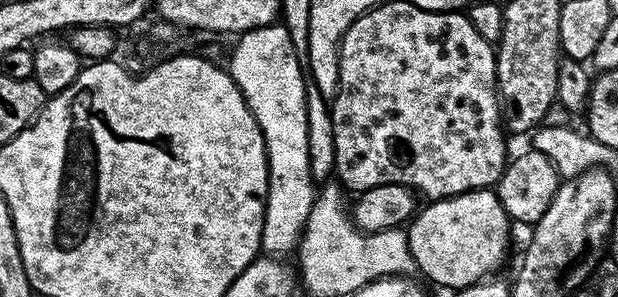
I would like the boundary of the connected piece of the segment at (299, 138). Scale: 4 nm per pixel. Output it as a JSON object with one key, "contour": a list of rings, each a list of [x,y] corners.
{"contour":[[[283,23],[255,28],[239,37],[236,49],[232,52],[232,61],[226,64],[232,74],[232,81],[240,88],[248,109],[254,114],[258,126],[264,135],[264,144],[268,148],[268,197],[264,211],[264,225],[260,247],[265,253],[280,258],[283,252],[297,251],[300,234],[306,226],[306,218],[314,206],[318,195],[317,181],[310,174],[310,146],[306,130],[306,69],[298,64],[294,44]]]}

